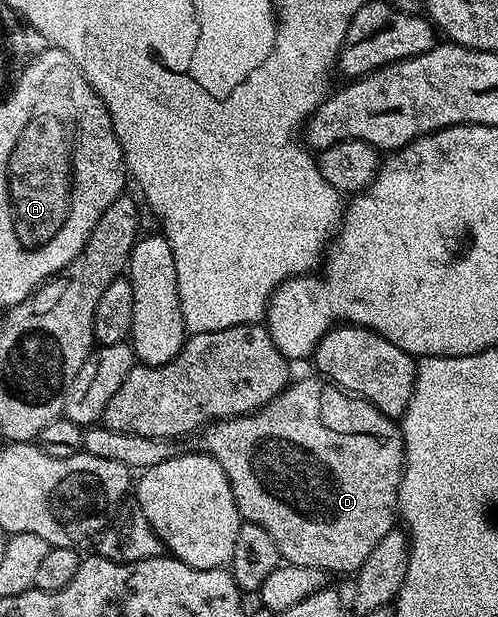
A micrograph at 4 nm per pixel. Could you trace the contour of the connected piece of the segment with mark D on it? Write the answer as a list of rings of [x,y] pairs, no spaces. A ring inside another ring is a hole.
[[[319,376],[311,377],[295,379],[253,414],[205,426],[199,438],[203,453],[222,464],[241,519],[264,528],[278,544],[285,563],[351,575],[397,521],[404,436],[393,419],[378,412],[365,398],[357,398]]]

